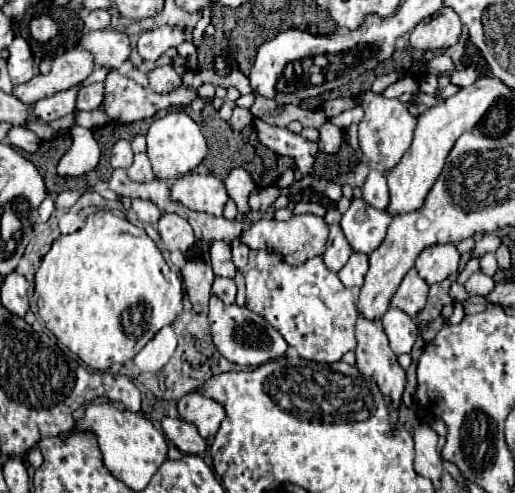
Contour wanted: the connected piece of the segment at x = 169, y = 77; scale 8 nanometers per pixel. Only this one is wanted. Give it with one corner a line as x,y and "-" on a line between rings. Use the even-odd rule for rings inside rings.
162,65
150,71
148,81
154,93
170,93
182,85
182,77
170,65

